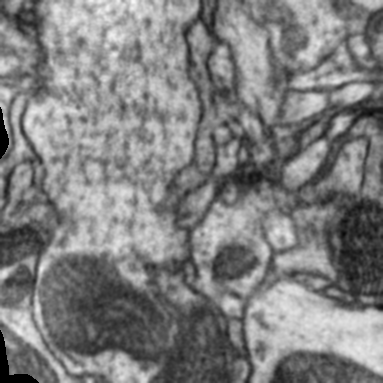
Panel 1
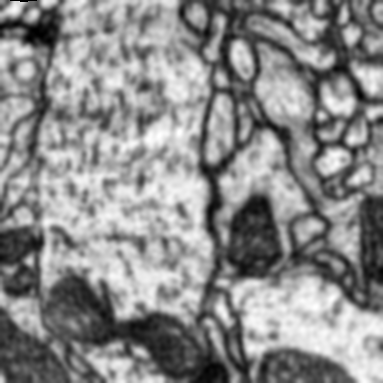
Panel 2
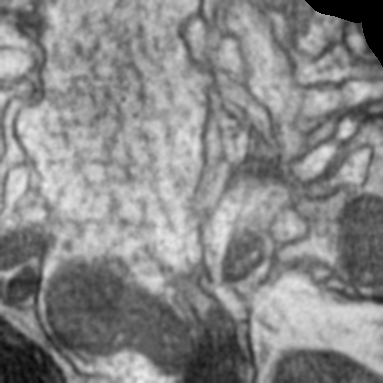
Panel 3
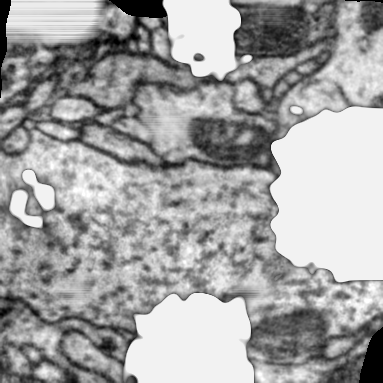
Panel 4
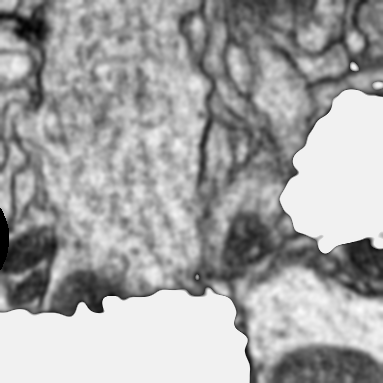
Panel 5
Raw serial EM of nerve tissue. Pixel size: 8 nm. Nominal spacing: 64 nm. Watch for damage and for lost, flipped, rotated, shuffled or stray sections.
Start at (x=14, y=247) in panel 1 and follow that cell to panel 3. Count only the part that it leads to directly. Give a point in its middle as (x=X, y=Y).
(x=15, y=263)

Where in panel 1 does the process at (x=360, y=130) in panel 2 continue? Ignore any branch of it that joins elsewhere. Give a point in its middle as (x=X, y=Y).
(x=339, y=125)

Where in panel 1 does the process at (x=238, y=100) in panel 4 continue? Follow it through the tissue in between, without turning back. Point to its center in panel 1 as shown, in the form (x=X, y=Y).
(x=279, y=231)

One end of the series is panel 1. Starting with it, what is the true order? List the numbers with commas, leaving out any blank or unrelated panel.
1, 3, 5, 2, 4

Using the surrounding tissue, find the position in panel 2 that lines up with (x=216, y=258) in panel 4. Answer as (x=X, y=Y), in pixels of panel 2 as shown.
(x=120, y=229)

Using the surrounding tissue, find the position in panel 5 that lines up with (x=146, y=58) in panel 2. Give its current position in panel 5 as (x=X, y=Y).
(x=146, y=66)

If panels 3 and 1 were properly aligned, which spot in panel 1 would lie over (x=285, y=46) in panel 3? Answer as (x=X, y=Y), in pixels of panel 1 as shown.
(x=282, y=57)

